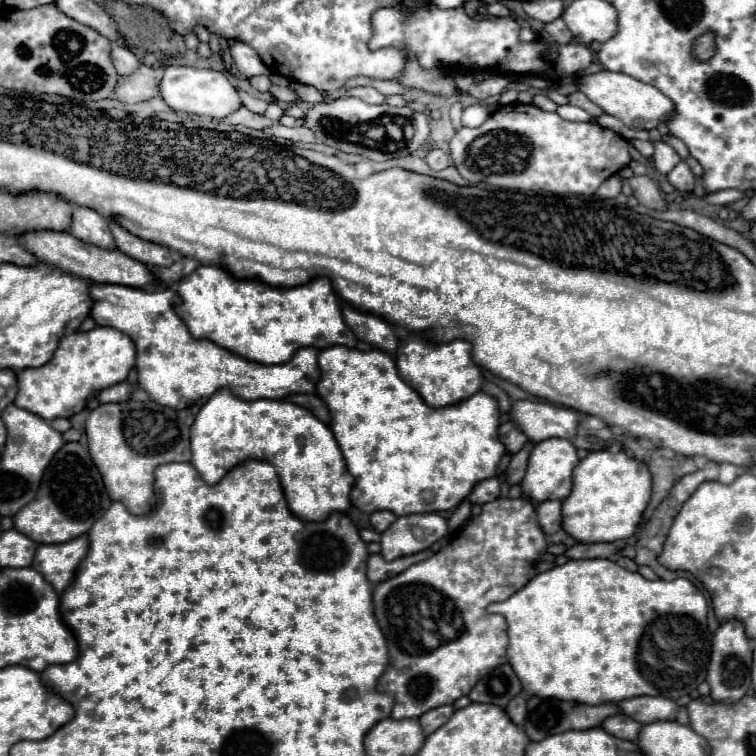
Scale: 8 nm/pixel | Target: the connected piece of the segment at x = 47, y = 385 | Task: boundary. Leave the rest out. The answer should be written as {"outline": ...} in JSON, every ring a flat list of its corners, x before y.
{"outline":[[96,326,88,332,70,332,60,340,50,362,40,368,20,370,16,374,18,396,14,404,38,414,44,420,70,418,78,414,96,392,124,382,128,372,134,368,134,360,136,348,132,340,116,328]]}

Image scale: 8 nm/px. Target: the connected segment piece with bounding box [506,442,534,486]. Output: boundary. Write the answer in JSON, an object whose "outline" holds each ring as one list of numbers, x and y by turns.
{"outline":[[528,442,518,454,512,456,510,464,508,464,508,470,506,470,506,480,508,484,518,484,522,478,524,478,524,472,526,472,526,466,528,466,528,456,530,456,530,450,532,450,532,442]]}

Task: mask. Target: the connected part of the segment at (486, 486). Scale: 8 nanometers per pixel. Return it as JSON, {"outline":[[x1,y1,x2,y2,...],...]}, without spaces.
{"outline":[[488,478,488,480,482,480,482,482,478,482,474,486,474,490,470,492,468,500,472,504,480,504,482,506,486,502,496,500,498,496,500,496,500,482,498,482,498,478]]}

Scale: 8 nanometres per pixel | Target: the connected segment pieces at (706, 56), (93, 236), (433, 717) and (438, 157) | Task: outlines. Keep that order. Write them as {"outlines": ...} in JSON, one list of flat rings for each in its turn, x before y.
{"outlines":[[[712,30,704,32,694,40,694,58,700,62,708,62,716,52,716,34]],[[82,206,74,208,70,234,76,236,78,240,82,240,86,244,94,244,98,248,106,248,106,250,114,248,110,222,92,208,82,208]],[[438,706,434,710,428,710,424,716,420,716,420,726,424,730,424,736,430,736,440,726,444,726,452,714,454,714,452,706]],[[430,150,426,154,426,164,432,170,444,170,444,168,448,168,452,164,452,160,450,160,450,154,446,154,442,150]]]}

